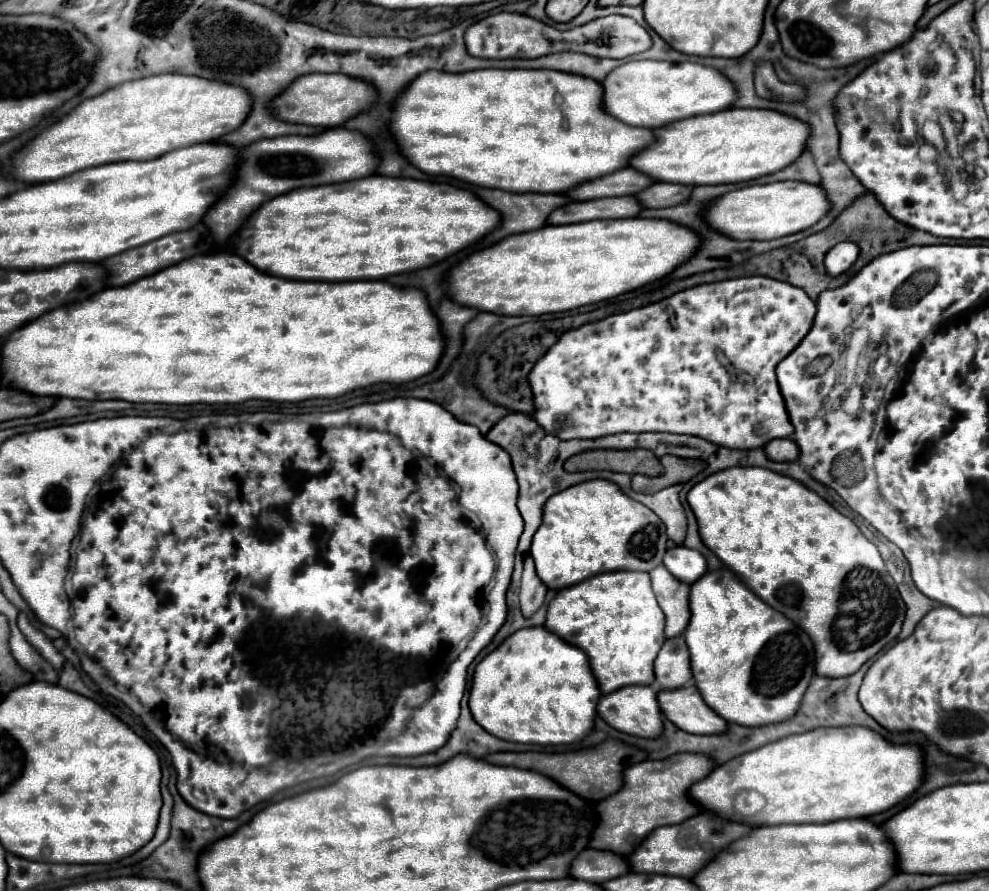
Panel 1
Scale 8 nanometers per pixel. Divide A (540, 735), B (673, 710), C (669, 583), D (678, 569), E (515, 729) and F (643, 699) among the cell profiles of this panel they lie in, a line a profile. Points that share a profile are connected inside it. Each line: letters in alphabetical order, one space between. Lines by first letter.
A E
B
C
D
F

